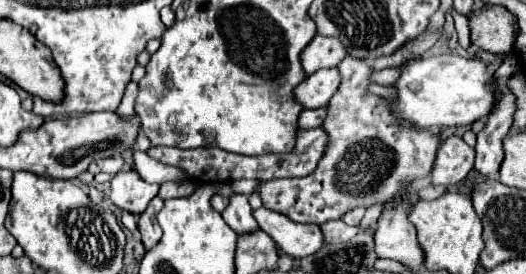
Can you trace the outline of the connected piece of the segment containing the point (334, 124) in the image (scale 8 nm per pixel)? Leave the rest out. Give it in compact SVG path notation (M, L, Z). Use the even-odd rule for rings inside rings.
M345 57L337 69L341 73L341 85L326 106L327 117L321 127L327 131L327 151L317 169L307 177L265 181L259 187L267 209L283 213L297 223L323 225L325 221L341 219L355 207L367 209L375 203L387 203L407 185L427 177L435 163L439 135L431 135L427 129L407 127L407 121L391 115L383 99L367 95L371 67L363 59Z

